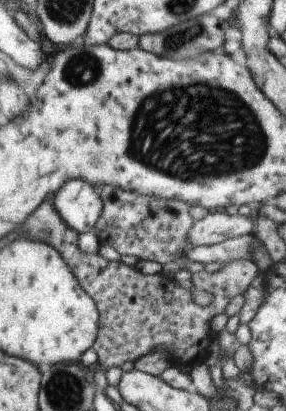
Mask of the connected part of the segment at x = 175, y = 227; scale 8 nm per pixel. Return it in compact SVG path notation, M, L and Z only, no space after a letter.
M111 185L102 186L98 192L101 212L92 230L100 246L108 245L121 256L132 256L159 266L178 259L191 246L185 240L194 222L188 213L188 204L178 200L141 196Z

